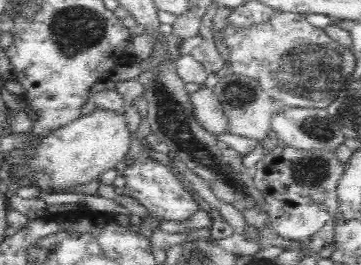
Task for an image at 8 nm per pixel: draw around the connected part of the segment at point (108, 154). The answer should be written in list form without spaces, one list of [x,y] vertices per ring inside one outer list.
[[[96,108],[92,113],[51,131],[37,145],[36,155],[30,164],[31,172],[25,179],[38,189],[38,193],[70,193],[74,187],[88,185],[104,171],[115,168],[125,158],[131,142],[124,113],[116,115]]]

